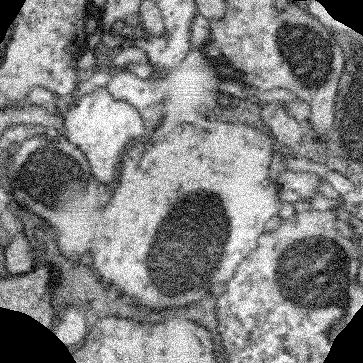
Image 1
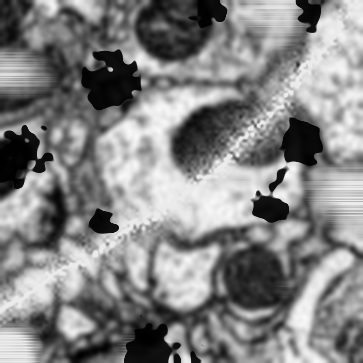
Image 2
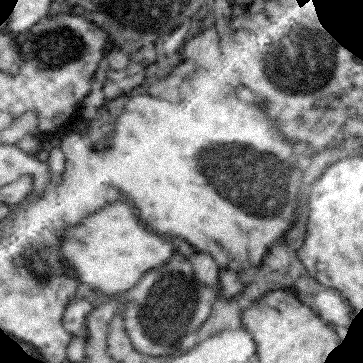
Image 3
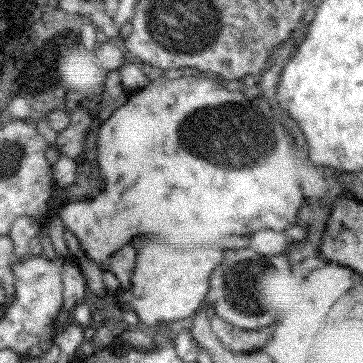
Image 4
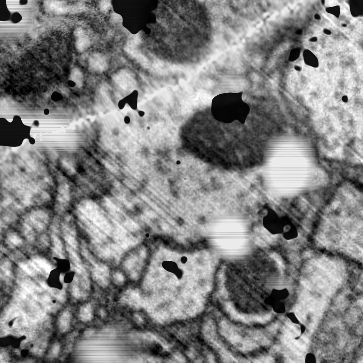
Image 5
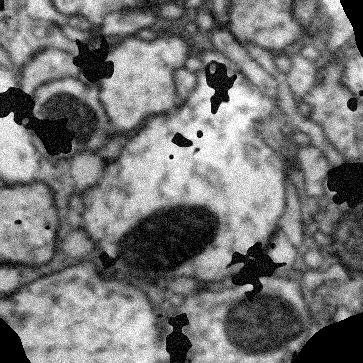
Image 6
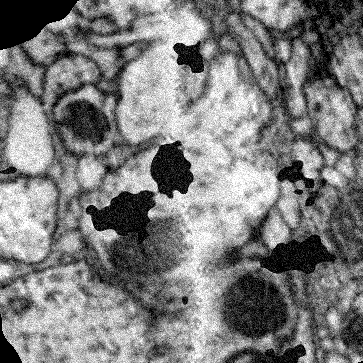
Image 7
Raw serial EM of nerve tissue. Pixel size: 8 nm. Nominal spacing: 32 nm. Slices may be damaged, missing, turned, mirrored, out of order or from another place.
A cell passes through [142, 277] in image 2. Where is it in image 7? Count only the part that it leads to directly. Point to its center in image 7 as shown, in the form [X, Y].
[197, 78]

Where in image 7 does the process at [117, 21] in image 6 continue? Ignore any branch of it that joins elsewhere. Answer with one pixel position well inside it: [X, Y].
[148, 28]

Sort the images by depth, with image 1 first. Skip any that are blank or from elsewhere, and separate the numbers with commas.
1, 2, 3, 4, 5, 6, 7

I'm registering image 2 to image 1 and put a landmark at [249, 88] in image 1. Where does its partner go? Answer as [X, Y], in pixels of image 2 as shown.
[62, 189]

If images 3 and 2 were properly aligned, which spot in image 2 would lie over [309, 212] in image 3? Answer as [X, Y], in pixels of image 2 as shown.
[303, 113]

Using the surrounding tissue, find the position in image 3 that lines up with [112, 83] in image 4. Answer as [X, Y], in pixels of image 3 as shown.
[182, 72]

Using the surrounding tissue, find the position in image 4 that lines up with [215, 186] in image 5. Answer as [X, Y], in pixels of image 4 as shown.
[212, 187]

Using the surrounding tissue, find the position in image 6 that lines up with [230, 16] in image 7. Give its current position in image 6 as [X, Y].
[218, 37]

